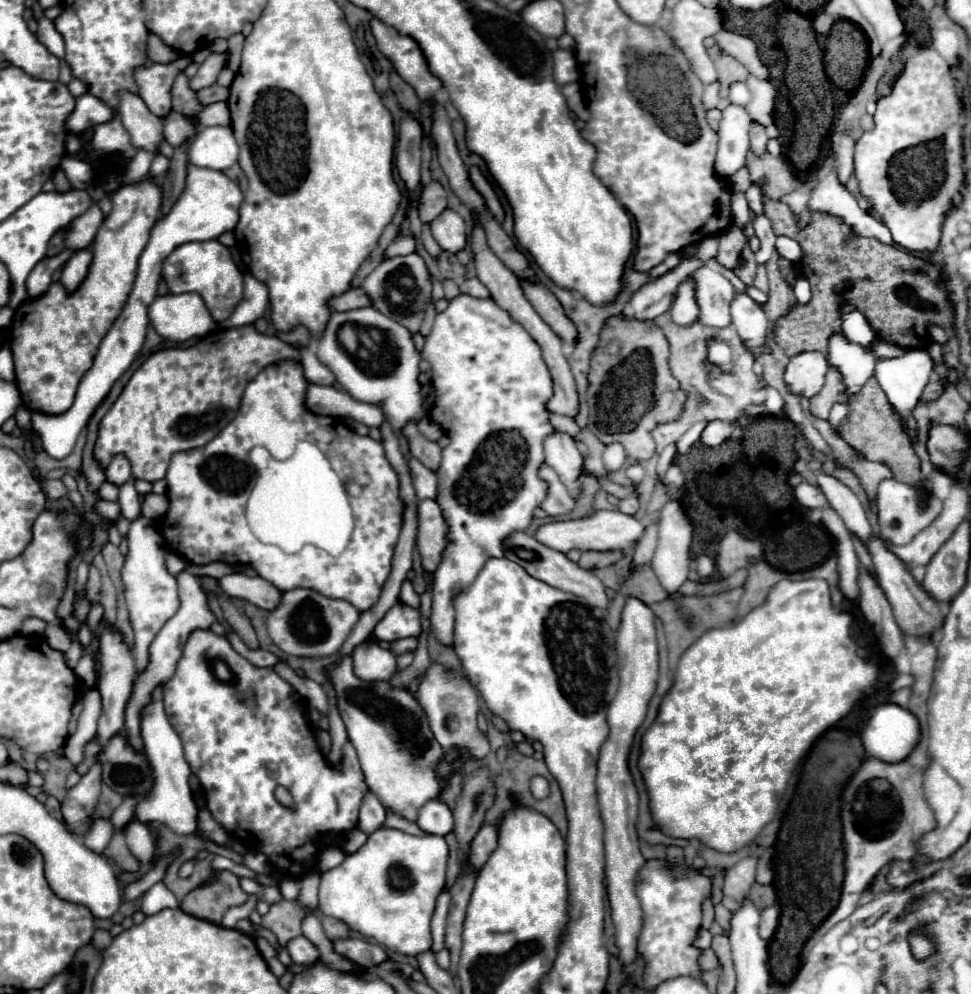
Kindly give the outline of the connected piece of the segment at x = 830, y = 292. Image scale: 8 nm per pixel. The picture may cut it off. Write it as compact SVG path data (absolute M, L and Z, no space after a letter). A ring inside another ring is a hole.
M765 198L763 204L765 216L771 220L775 234L783 234L799 242L803 250L803 258L799 264L801 276L809 280L813 290L813 298L809 304L797 306L777 322L775 342L785 350L787 356L809 350L827 356L829 338L833 334L841 334L843 306L855 306L867 318L879 338L901 348L923 348L923 344L927 348L929 324L937 324L949 334L955 332L955 306L949 300L949 292L941 288L941 266L905 252L903 248L883 244L877 238L855 236L853 240L847 240L847 236L853 236L853 230L837 216L813 212L807 226L799 228L787 204L773 202L769 198ZM841 282L849 282L849 286L843 292L835 292L835 286Z

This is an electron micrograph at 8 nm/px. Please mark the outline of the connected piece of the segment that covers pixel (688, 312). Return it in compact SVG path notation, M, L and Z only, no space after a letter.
M681 282L675 302L671 306L671 318L679 326L691 326L699 318L697 302L693 302L693 282Z

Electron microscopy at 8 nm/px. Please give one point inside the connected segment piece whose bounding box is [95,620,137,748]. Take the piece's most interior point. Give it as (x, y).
(117, 673)

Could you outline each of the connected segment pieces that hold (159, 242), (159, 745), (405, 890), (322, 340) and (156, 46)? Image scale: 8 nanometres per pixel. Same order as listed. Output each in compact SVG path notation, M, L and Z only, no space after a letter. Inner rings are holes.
M189 166L187 168L185 190L183 190L181 198L177 200L177 204L171 208L171 212L167 216L163 216L153 226L151 238L149 238L149 242L147 242L147 246L145 246L145 250L143 250L143 254L139 258L139 268L137 268L133 290L129 292L129 298L127 298L127 306L121 310L119 318L113 322L111 330L103 338L103 342L99 346L99 352L95 356L93 368L89 370L89 374L85 374L85 378L79 384L79 390L77 390L73 406L61 416L47 416L47 414L41 414L41 412L33 412L31 414L33 430L39 432L43 448L45 448L45 452L49 456L61 460L61 458L71 454L79 432L85 428L85 424L91 418L91 414L95 412L95 408L101 404L101 400L107 396L107 392L111 390L115 380L131 366L131 362L135 360L137 352L141 350L141 346L145 342L147 326L149 326L147 308L157 296L157 284L159 284L159 278L161 278L161 262L181 242L215 240L221 234L235 230L235 226L239 222L239 206L241 206L241 202L243 202L243 192L239 190L239 184L229 180L223 172L201 170L197 166Z
M161 686L151 692L149 702L141 710L141 738L145 746L145 754L149 754L149 762L153 762L153 776L157 778L149 796L141 798L133 812L141 822L161 822L169 826L179 836L197 836L199 834L199 808L193 800L193 792L189 788L189 764L183 756L183 746L179 734L169 726L167 714L163 710L163 694Z
M393 828L377 830L363 848L321 876L319 910L343 920L351 930L375 938L395 954L427 952L431 950L429 922L435 900L445 888L447 858L449 846L443 836L411 836Z
M361 308L361 310L349 310L349 312L333 312L331 320L327 324L327 330L317 340L317 358L335 374L337 382L349 392L355 400L367 402L373 406L379 406L389 428L395 432L401 444L401 452L405 460L409 462L413 456L409 452L409 442L403 436L403 428L409 422L419 422L427 414L423 410L423 396L421 396L421 382L419 382L419 362L421 354L413 344L413 334L399 324L397 320L381 314L375 308ZM343 324L353 324L357 328L377 328L377 334L381 336L381 362L367 362L359 356L351 356L339 342L337 332Z
M149 32L147 38L147 56L151 62L171 62L177 58L175 50L169 50L169 46L165 46L155 34Z

